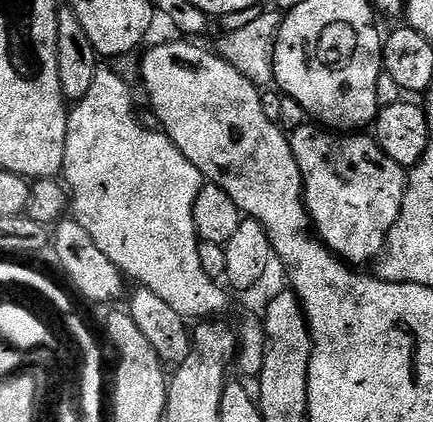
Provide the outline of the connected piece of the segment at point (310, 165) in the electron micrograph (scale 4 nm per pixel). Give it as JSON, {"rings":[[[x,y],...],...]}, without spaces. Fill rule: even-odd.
{"rings":[[[306,122],[291,133],[292,153],[304,179],[304,207],[308,209],[311,227],[320,243],[335,256],[353,265],[364,266],[367,260],[375,261],[383,253],[390,230],[402,210],[406,172],[380,149],[368,134],[337,134],[323,126]]]}

